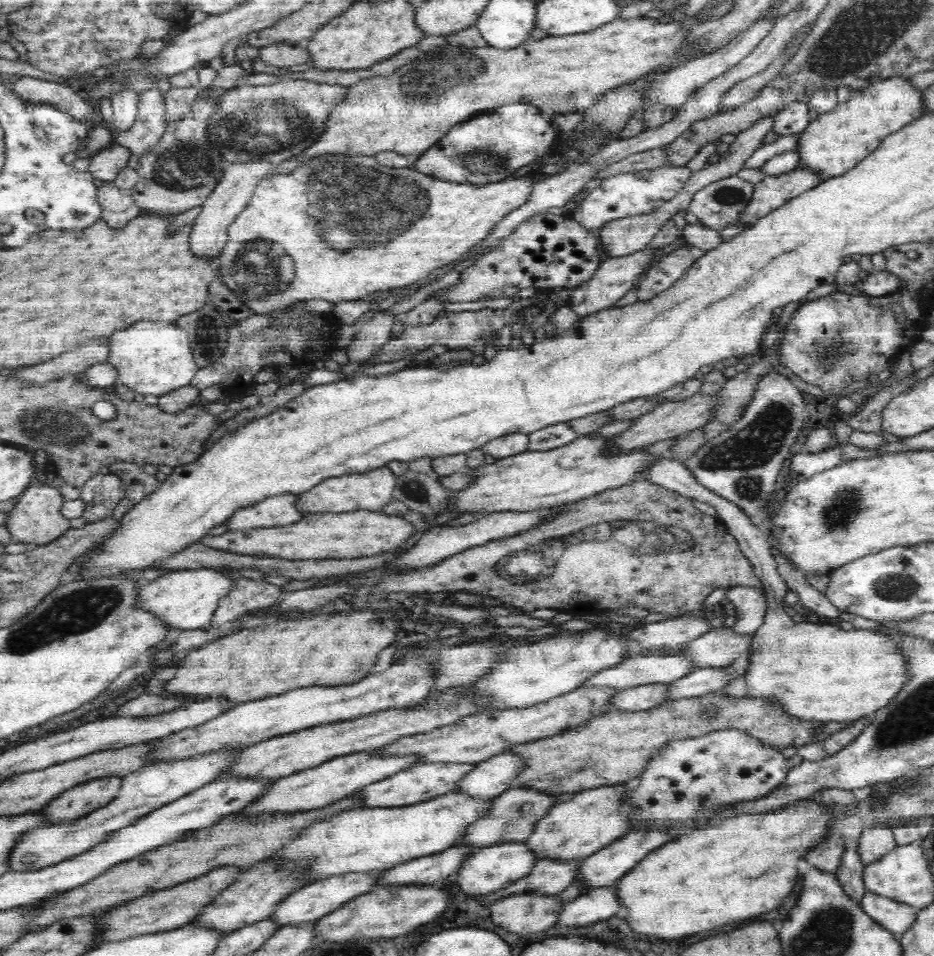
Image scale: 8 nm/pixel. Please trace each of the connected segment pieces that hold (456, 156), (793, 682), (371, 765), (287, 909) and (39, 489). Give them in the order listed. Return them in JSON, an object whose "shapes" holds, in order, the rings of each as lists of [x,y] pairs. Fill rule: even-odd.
{"shapes":[[[[515,102],[505,104],[494,112],[483,114],[476,120],[468,120],[453,126],[439,142],[424,152],[413,168],[426,176],[446,182],[462,182],[472,186],[486,186],[505,181],[506,178],[517,176],[518,170],[528,167],[538,158],[548,156],[558,140],[559,131],[550,123],[549,116],[543,115],[536,106]]],[[[661,458],[652,462],[642,474],[646,480],[678,494],[706,502],[714,506],[717,515],[734,538],[740,550],[753,566],[760,579],[767,600],[764,623],[751,638],[750,652],[743,664],[747,671],[743,676],[746,694],[777,699],[794,718],[814,722],[855,721],[886,706],[908,680],[905,658],[894,640],[872,630],[838,630],[835,624],[794,622],[788,618],[782,605],[788,586],[778,572],[778,563],[772,555],[769,535],[752,523],[734,502],[713,493],[696,480],[684,461]]],[[[380,750],[360,751],[358,753],[339,755],[330,761],[302,770],[290,776],[277,779],[276,784],[258,801],[248,805],[238,812],[240,815],[274,814],[277,812],[295,812],[316,810],[328,806],[344,796],[352,795],[358,789],[369,784],[392,777],[393,774],[409,769],[421,762],[420,755],[392,755],[386,756]]],[[[368,870],[368,872],[348,872],[344,874],[336,874],[324,880],[312,882],[294,894],[290,895],[285,901],[280,902],[277,909],[269,918],[275,920],[279,926],[290,924],[302,924],[308,920],[318,920],[326,914],[330,914],[333,910],[340,908],[345,902],[353,900],[356,896],[366,894],[374,890],[379,881],[379,876],[385,870]]],[[[32,484],[18,498],[14,508],[7,513],[5,526],[10,532],[11,538],[27,545],[45,545],[56,541],[68,529],[70,519],[62,516],[59,510],[64,498],[58,489],[48,485]]]]}

